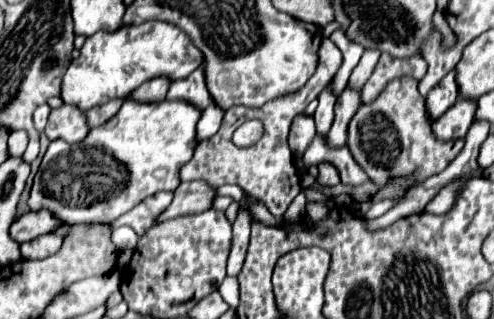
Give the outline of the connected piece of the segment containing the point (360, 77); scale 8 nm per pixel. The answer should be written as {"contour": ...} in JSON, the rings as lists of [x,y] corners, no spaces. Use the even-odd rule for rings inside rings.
{"contour":[[[365,50],[365,54],[359,60],[359,64],[353,68],[347,86],[351,86],[355,92],[361,92],[365,82],[369,80],[369,76],[373,74],[373,70],[375,70],[375,66],[379,62],[379,54],[381,52],[377,52],[377,50]]]}

